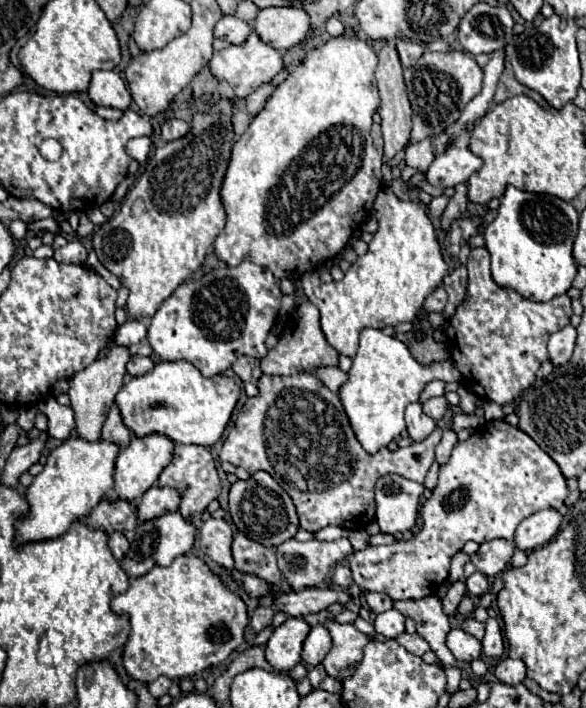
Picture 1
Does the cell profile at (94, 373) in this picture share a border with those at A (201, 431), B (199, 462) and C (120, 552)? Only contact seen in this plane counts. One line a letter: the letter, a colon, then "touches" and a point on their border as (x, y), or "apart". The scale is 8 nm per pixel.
A: touches (118, 392)
B: apart
C: apart

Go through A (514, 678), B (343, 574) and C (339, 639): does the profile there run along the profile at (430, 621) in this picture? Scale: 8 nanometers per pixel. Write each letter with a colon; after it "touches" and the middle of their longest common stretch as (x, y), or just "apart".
A: apart
B: apart
C: apart

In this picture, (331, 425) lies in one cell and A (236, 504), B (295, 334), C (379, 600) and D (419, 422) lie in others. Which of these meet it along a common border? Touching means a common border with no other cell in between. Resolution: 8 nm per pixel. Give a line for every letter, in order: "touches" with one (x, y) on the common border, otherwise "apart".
A: touches (284, 491)
B: touches (288, 375)
C: apart
D: touches (425, 437)

